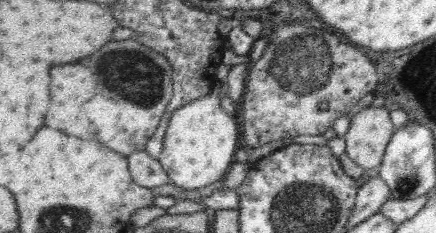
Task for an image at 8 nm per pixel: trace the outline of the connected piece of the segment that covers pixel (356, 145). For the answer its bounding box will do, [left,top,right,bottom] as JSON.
[343,107,394,171]

